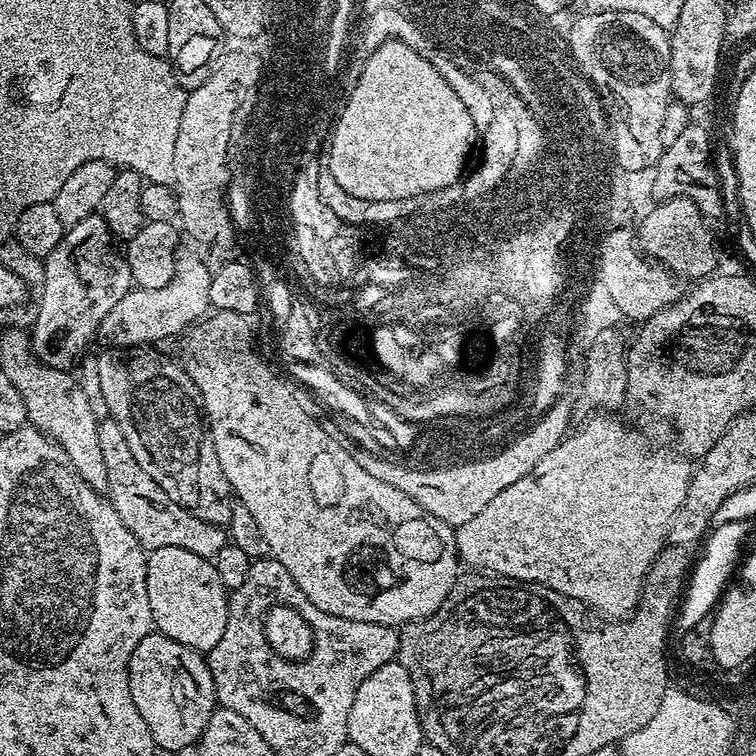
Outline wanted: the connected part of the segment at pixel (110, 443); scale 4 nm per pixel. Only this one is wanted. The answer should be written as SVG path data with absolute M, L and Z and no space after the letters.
M104 418L98 423L98 446L102 446L102 458L106 461L108 475L108 491L110 502L116 508L118 518L138 538L138 542L146 550L158 548L181 548L190 550L209 562L215 561L218 554L230 542L225 529L214 526L210 522L202 522L190 510L181 506L174 497L166 494L162 486L134 458L134 450L130 450L130 442L126 442L126 434L122 434L122 426L118 426L115 418Z

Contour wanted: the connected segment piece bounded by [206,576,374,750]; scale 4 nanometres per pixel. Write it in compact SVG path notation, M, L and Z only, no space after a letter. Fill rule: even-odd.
M287 576L281 580L266 580L262 588L264 596L252 596L248 588L237 588L231 593L230 627L218 643L207 649L206 659L214 678L217 701L234 710L234 714L242 714L277 750L287 750L298 738L314 738L312 742L316 742L320 736L312 732L318 732L324 720L328 720L332 728L332 724L342 718L342 739L347 741L346 712L354 706L362 682L374 674L372 668L364 672L364 656L352 652L352 644L340 636L348 620L318 610L318 606L302 594L298 582ZM279 604L302 610L314 629L318 645L307 659L290 660L275 652L267 640L264 623L268 612ZM348 652L352 652L360 664L352 664Z

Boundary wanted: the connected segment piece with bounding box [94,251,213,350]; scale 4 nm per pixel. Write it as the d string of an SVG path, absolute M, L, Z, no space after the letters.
M186 252L177 255L174 278L170 278L162 290L133 287L131 293L118 302L106 318L102 318L94 337L95 343L101 344L101 349L136 350L141 346L156 346L159 340L168 340L186 331L196 319L199 321L209 311L213 269L208 268L207 262L198 253Z

